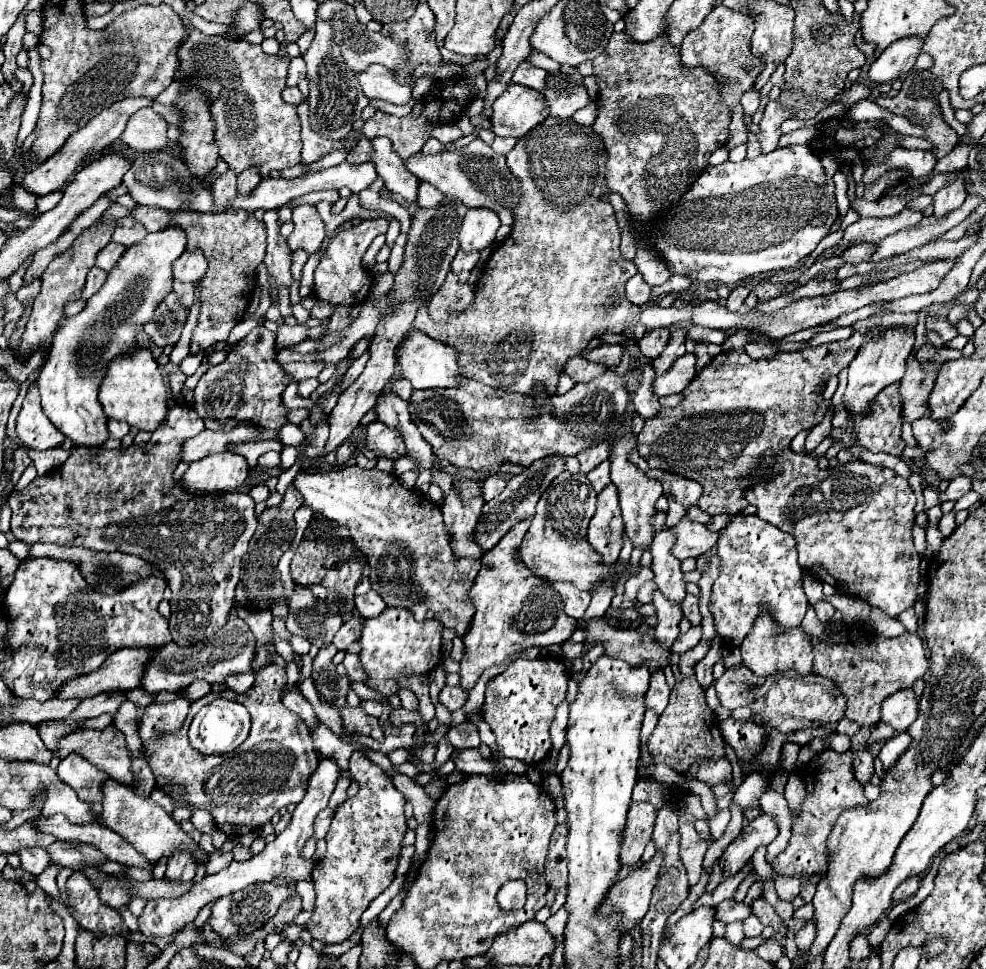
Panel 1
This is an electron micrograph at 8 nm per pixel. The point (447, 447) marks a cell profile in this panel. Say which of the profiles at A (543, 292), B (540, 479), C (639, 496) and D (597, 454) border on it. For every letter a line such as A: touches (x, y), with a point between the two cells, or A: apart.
A: touches (496, 388)
B: touches (545, 457)
C: touches (619, 435)
D: touches (594, 446)

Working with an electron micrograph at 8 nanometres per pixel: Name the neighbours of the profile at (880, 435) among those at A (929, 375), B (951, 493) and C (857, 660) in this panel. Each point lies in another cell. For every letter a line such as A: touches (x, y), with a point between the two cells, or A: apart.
A: touches (902, 402)
B: apart
C: apart

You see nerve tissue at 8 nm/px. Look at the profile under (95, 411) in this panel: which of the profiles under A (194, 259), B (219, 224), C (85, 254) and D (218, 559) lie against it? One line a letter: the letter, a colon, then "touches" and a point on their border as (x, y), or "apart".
A: touches (174, 262)
B: touches (178, 227)
C: touches (56, 329)
D: touches (89, 450)

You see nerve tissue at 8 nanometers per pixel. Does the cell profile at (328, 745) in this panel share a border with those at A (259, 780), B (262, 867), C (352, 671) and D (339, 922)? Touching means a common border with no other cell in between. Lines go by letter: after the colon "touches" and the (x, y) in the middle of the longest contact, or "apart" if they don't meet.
A: touches (313, 746)
B: touches (333, 760)
C: apart
D: touches (352, 754)

